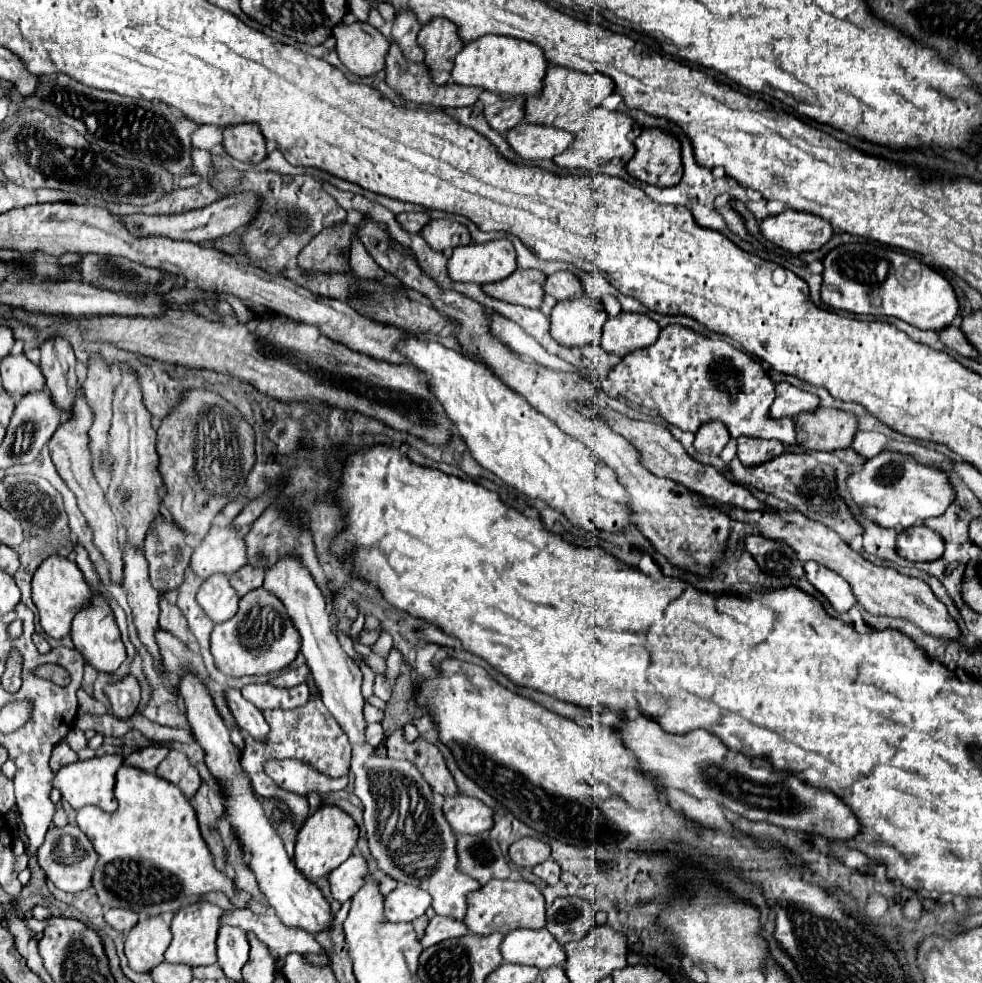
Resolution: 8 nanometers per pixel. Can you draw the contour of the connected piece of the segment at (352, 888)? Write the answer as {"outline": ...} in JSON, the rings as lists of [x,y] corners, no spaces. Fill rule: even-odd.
{"outline":[[[352,854],[338,868],[334,868],[328,874],[328,882],[330,882],[334,900],[338,900],[340,904],[350,900],[352,894],[356,894],[356,890],[360,890],[358,886],[360,886],[360,882],[364,882],[366,874],[368,874],[366,860],[360,854]]]}

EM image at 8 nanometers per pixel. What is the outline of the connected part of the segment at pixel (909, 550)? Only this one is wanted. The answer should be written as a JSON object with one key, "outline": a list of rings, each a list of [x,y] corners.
{"outline":[[[926,526],[908,528],[898,536],[898,554],[910,562],[934,562],[944,554],[944,540]]]}

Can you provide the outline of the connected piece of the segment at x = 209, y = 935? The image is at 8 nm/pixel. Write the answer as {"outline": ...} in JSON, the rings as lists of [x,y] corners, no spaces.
{"outline":[[[198,900],[194,904],[182,906],[174,920],[172,920],[172,944],[166,950],[166,962],[178,962],[178,964],[188,964],[188,966],[208,966],[216,962],[216,936],[220,930],[220,918],[222,918],[222,908]]]}

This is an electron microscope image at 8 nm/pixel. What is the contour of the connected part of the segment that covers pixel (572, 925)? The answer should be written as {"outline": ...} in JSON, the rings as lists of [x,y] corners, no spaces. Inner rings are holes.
{"outline":[[[578,896],[556,898],[552,906],[546,910],[546,916],[546,928],[562,946],[566,942],[584,938],[584,934],[588,934],[588,930],[594,926],[592,904]]]}

